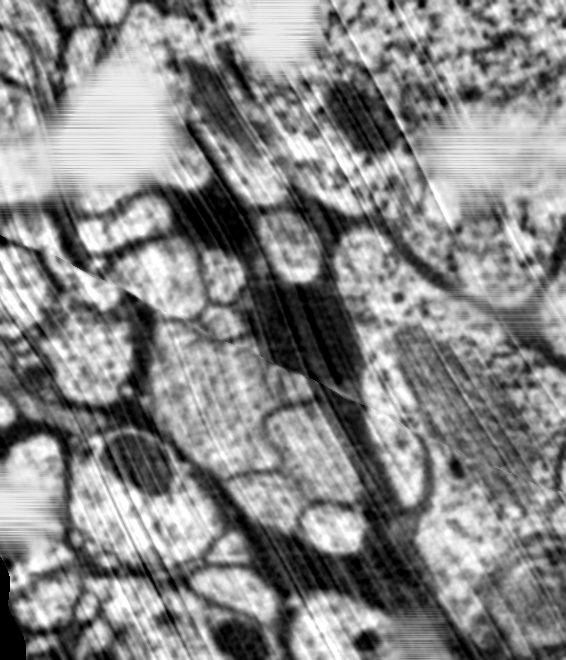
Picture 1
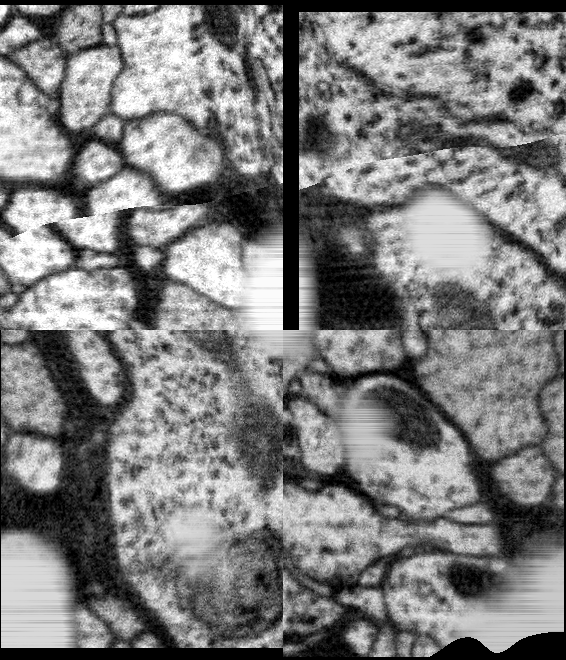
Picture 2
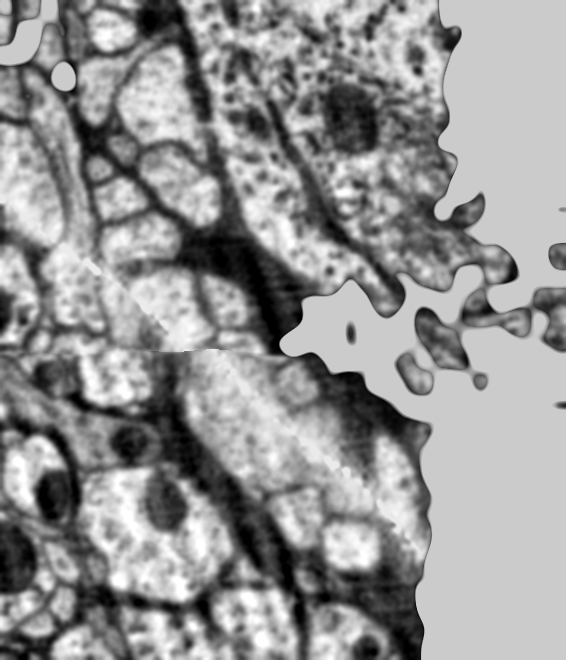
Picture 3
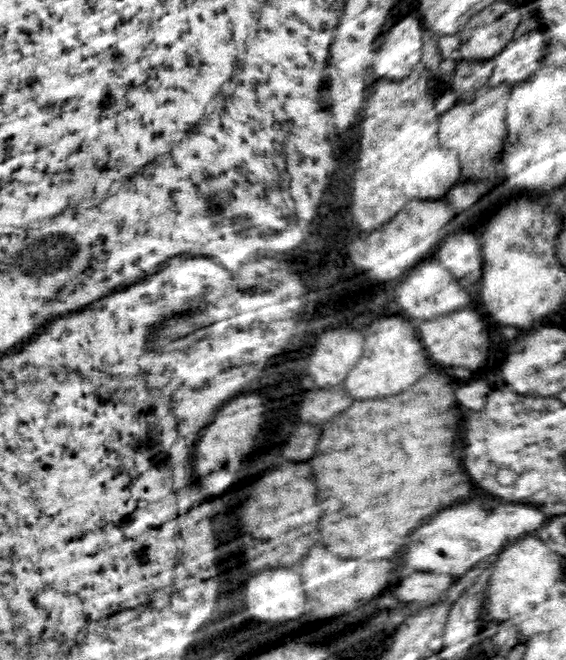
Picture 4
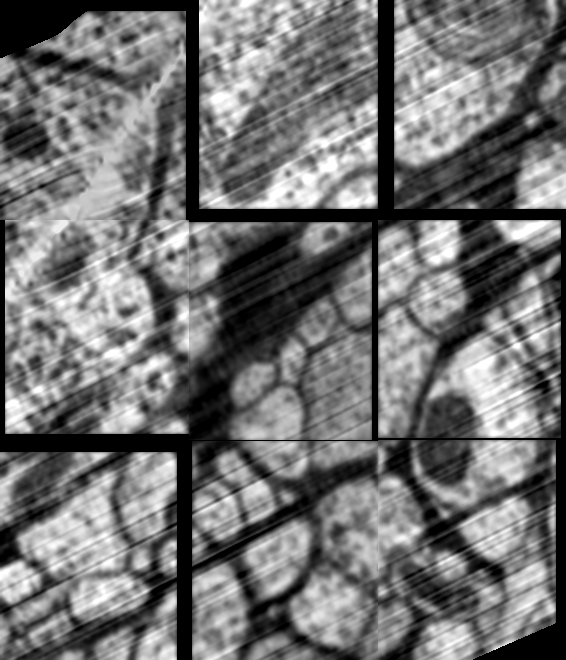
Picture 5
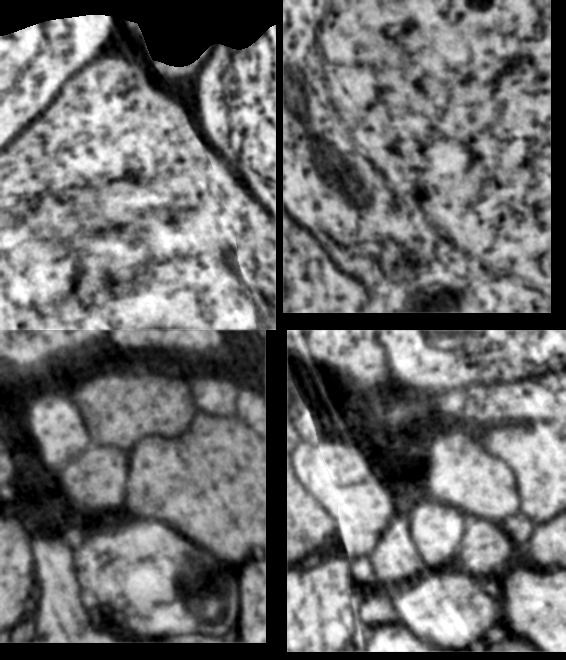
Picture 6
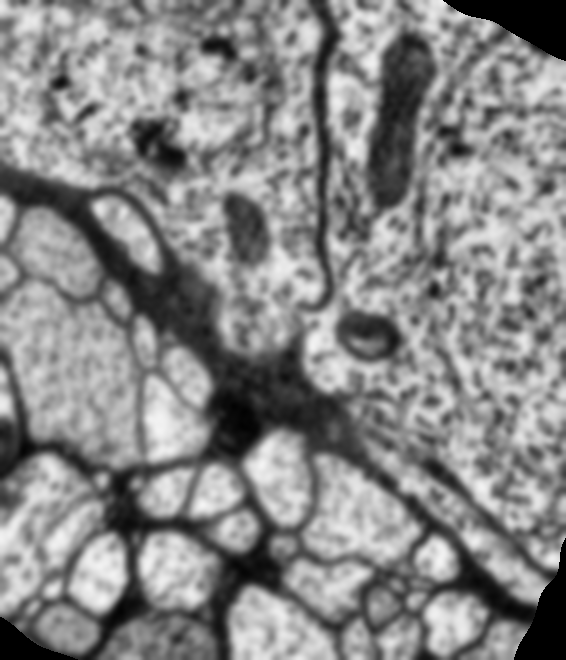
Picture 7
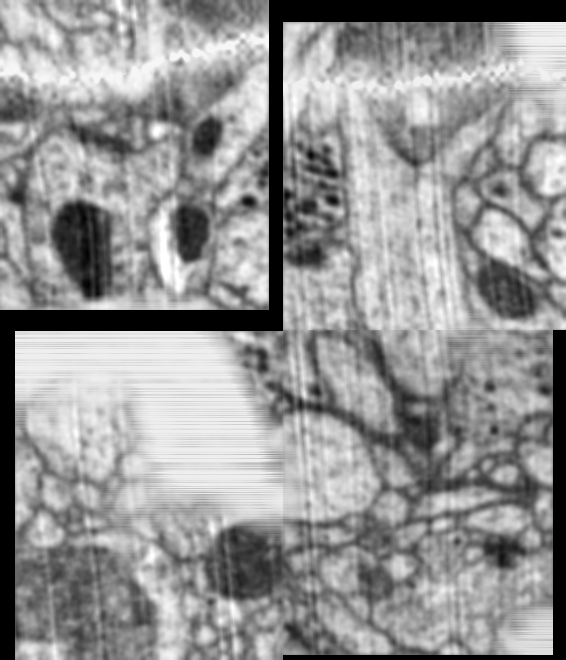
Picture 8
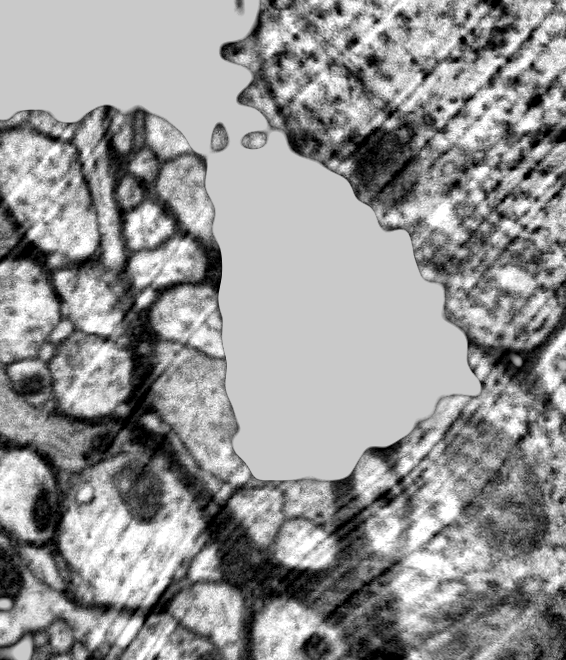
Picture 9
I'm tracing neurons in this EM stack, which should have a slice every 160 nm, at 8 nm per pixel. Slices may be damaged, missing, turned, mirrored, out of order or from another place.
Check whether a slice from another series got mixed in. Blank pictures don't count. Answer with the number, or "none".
8

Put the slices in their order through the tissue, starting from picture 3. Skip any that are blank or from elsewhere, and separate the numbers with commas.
3, 9, 1, 5, 2, 6, 7, 4

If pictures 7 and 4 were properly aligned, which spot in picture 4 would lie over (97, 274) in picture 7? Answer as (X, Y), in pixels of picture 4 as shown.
(274, 465)

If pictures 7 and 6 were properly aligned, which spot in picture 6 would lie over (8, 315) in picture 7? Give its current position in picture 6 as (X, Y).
(141, 503)

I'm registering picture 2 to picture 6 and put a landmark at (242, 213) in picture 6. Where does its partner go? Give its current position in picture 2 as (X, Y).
(549, 292)

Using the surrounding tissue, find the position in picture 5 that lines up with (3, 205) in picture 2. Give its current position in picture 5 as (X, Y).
(273, 622)

